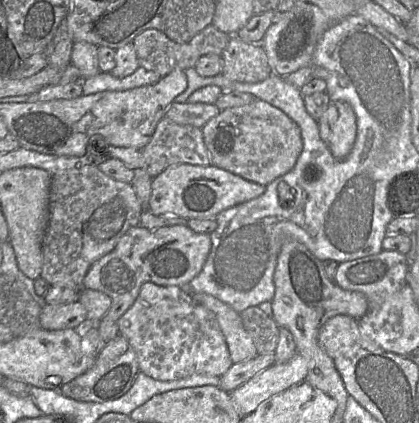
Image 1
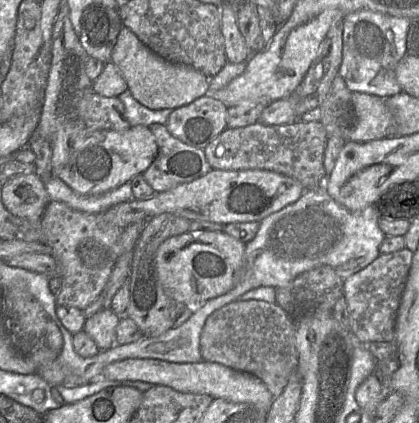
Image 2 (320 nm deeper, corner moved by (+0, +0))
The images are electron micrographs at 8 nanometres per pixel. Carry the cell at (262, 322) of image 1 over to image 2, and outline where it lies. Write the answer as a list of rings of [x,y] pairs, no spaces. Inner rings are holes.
[[[255,299],[232,301],[207,318],[200,336],[200,352],[204,361],[219,363],[258,377],[273,397],[278,398],[297,369],[295,322],[277,303]]]

